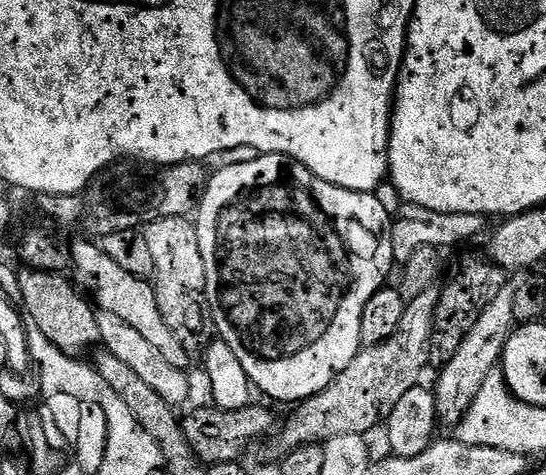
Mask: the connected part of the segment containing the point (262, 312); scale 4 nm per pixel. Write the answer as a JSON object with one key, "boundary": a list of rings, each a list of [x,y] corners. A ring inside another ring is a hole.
{"boundary":[[[260,154],[252,159],[256,160],[228,164],[221,172],[213,171],[208,186],[200,197],[194,223],[198,230],[198,246],[202,246],[202,262],[206,262],[206,294],[216,323],[216,336],[224,340],[230,350],[234,350],[234,358],[242,362],[242,370],[246,370],[253,389],[257,393],[265,392],[272,400],[281,400],[282,403],[288,404],[287,406],[295,406],[301,400],[308,400],[326,390],[326,386],[330,386],[330,382],[334,382],[334,378],[342,374],[342,370],[346,370],[346,366],[350,366],[350,362],[354,362],[354,358],[360,353],[360,331],[366,302],[370,302],[377,285],[381,283],[380,271],[392,260],[392,216],[390,208],[388,212],[386,205],[375,200],[375,195],[351,192],[334,186],[288,156]],[[360,224],[364,224],[364,248],[358,249],[355,256],[351,248],[352,244],[360,240],[359,234],[356,233]]]}

